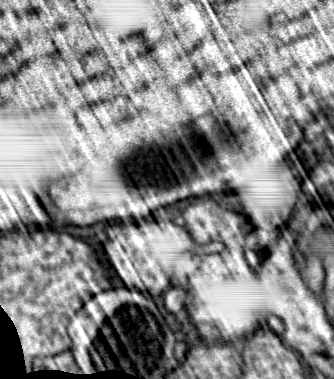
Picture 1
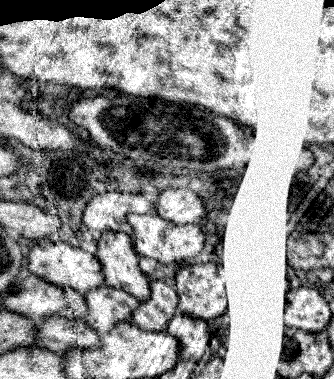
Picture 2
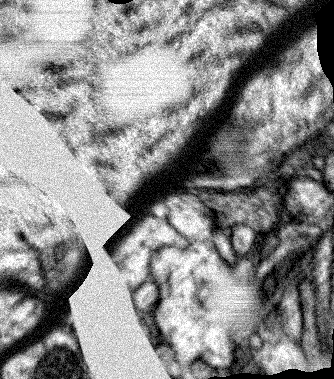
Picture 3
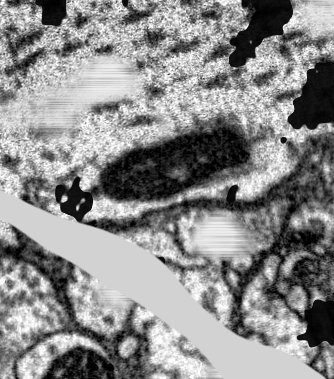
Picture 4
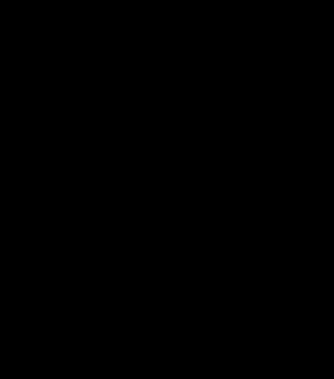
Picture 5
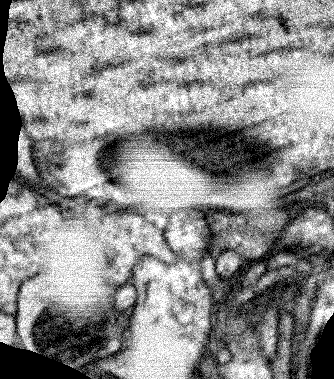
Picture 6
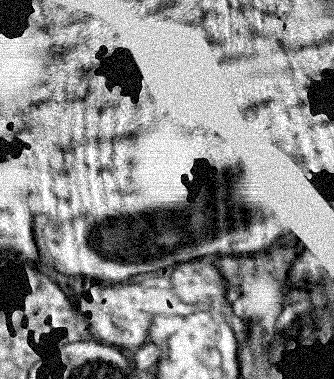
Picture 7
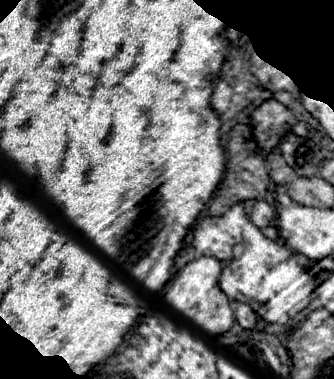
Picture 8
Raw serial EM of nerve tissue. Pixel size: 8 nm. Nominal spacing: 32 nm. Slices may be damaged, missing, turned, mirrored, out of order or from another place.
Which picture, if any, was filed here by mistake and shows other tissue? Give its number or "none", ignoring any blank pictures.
2

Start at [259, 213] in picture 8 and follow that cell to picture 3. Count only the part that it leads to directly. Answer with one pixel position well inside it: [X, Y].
[244, 236]

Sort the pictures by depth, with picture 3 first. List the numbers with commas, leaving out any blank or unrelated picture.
3, 6, 7, 4, 1, 8

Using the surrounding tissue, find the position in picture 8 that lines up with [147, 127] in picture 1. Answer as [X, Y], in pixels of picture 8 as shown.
[101, 220]

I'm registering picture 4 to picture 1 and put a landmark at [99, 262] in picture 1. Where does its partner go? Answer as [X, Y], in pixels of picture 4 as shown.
[59, 300]

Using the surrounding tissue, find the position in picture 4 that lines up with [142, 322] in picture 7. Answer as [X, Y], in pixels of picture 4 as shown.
[122, 311]

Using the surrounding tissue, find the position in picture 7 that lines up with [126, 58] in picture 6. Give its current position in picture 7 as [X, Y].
[92, 139]

